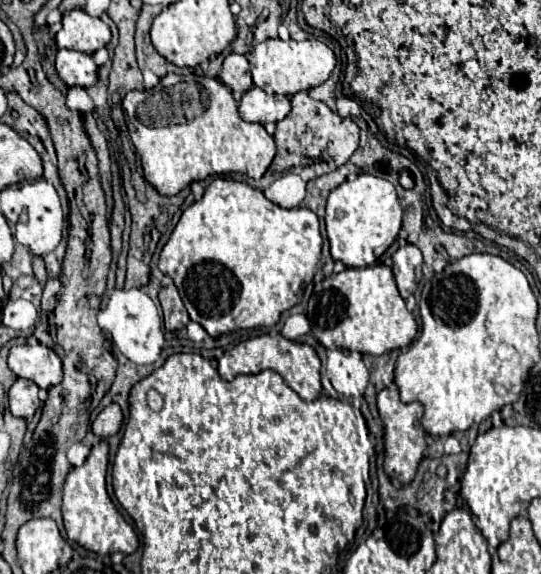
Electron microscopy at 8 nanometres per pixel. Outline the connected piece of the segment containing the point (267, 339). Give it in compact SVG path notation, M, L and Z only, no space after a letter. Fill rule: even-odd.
M266 333L266 335L260 335L260 337L252 337L244 343L238 343L234 349L226 351L218 359L218 373L226 381L232 381L236 375L242 375L242 373L260 373L264 369L278 371L284 377L284 381L304 401L314 401L322 391L322 385L320 385L320 359L318 359L316 351L308 343L298 343L298 341L284 339L280 333Z

